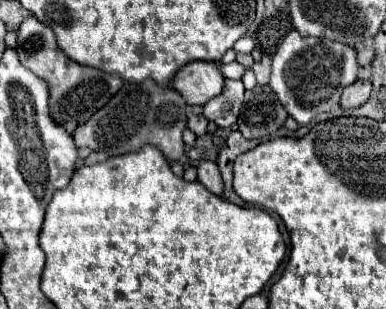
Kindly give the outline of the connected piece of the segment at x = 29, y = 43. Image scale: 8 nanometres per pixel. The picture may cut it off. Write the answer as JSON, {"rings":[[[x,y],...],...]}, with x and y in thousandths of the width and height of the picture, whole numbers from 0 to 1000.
{"rings":[[[91,52],[60,65],[44,104],[44,175],[65,220],[111,252],[132,291],[132,369],[148,401],[158,401],[179,434],[194,427],[205,401],[215,401],[246,356],[272,343],[288,311],[319,278],[319,259],[303,239],[277,239],[267,227],[210,214],[179,194],[163,162],[148,149],[148,123],[132,91],[106,78]]]}

